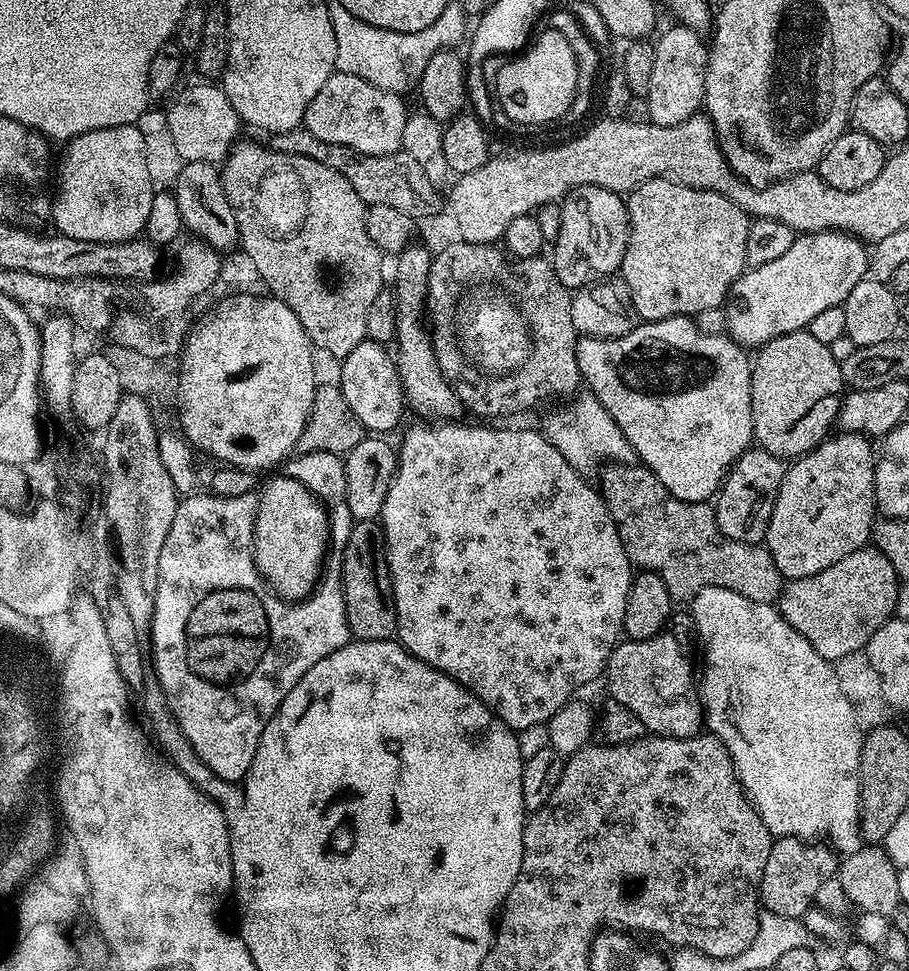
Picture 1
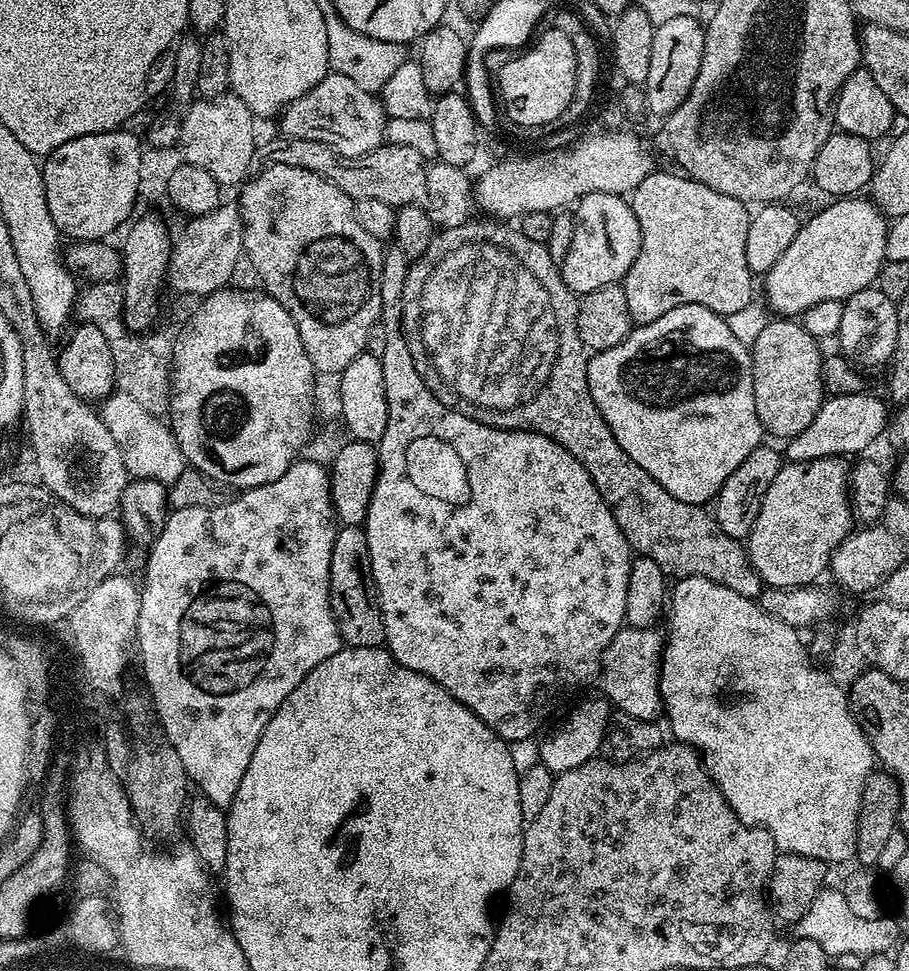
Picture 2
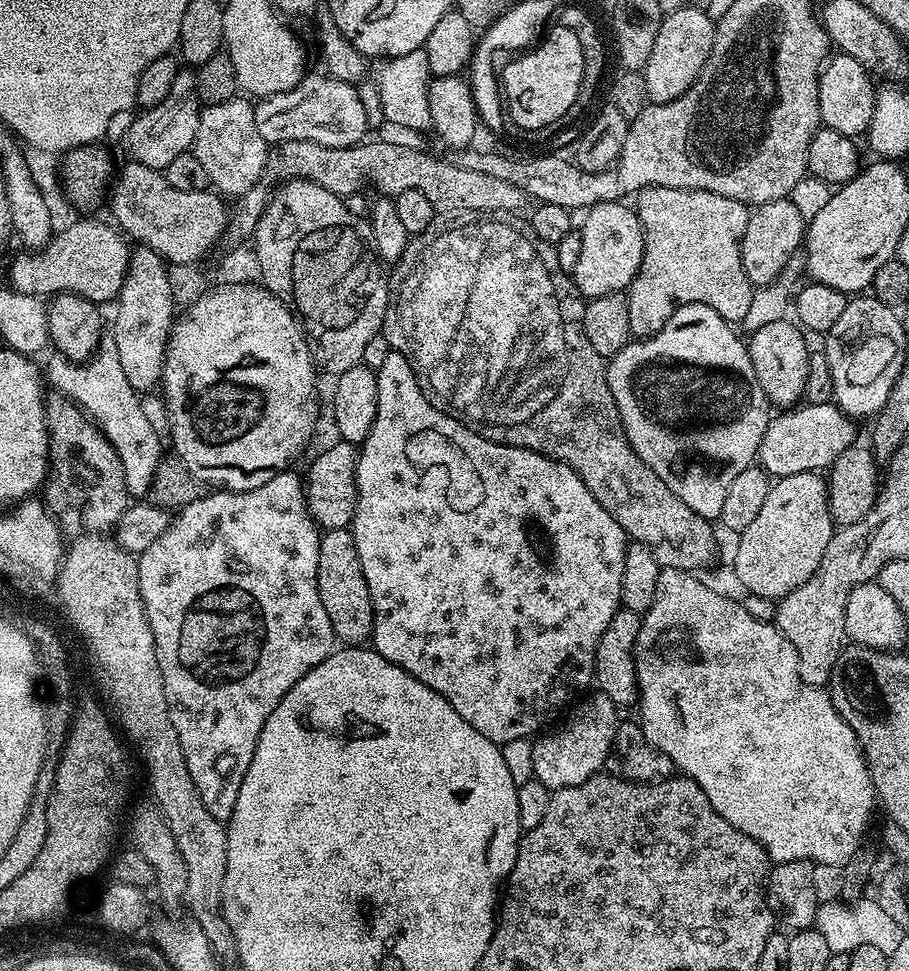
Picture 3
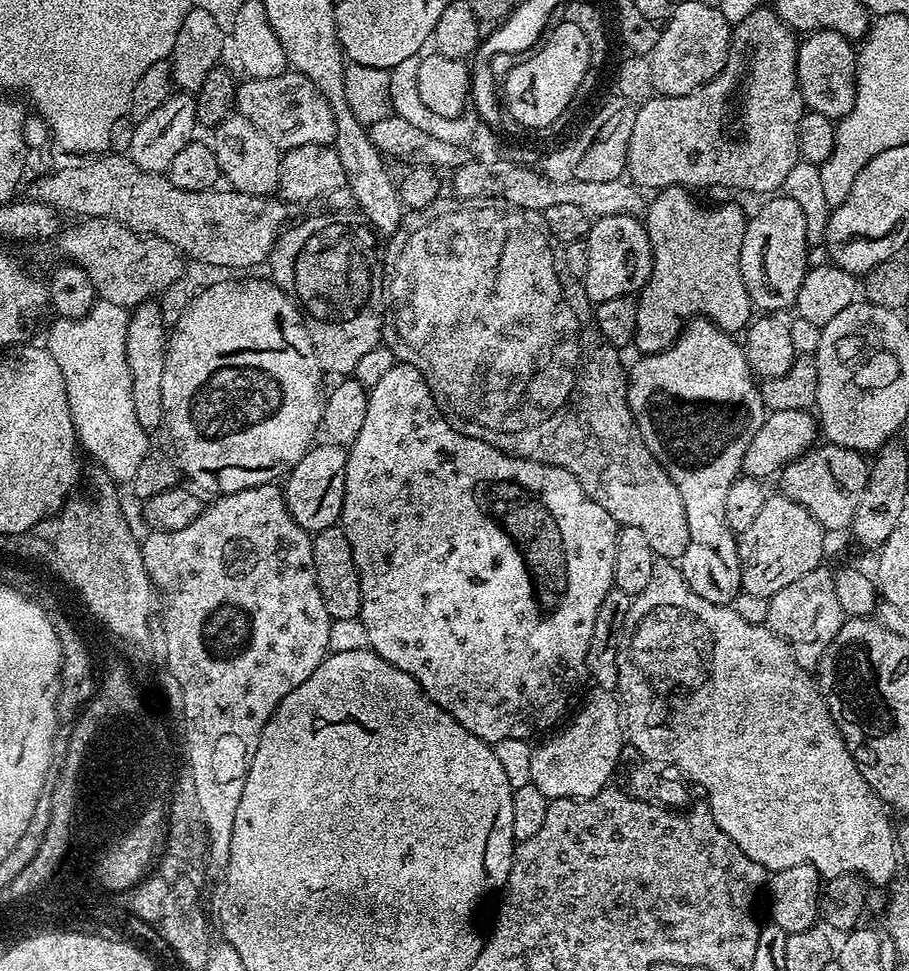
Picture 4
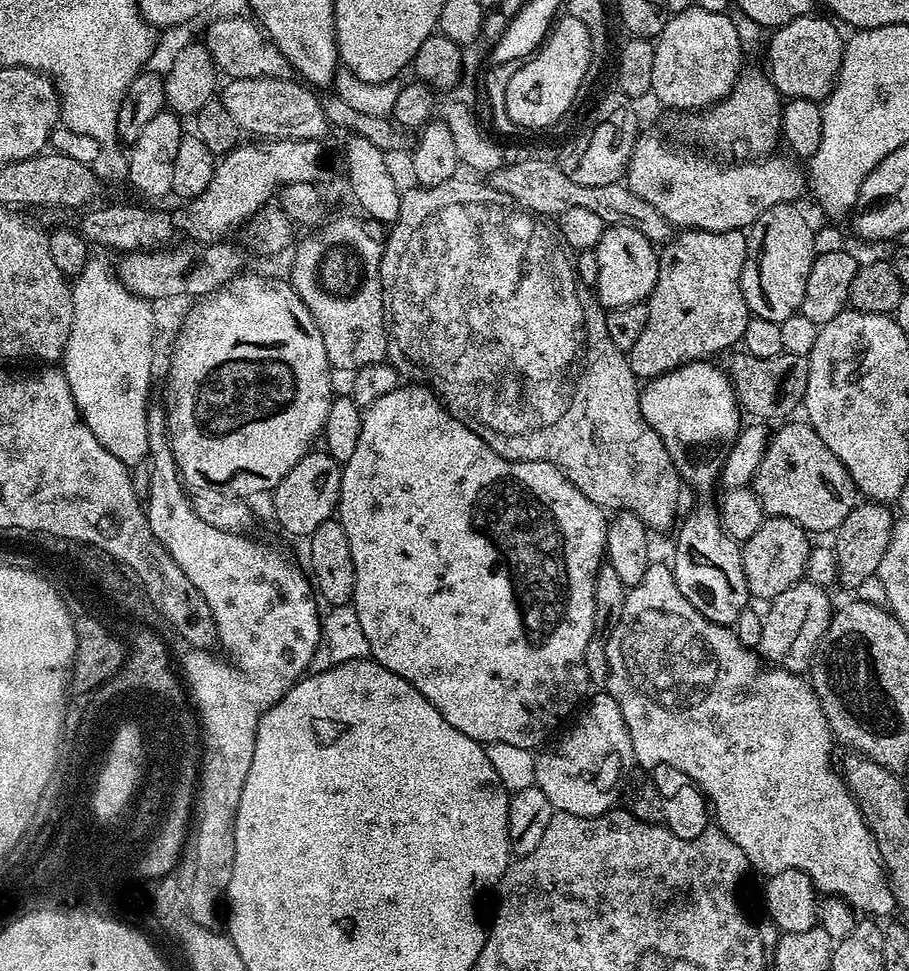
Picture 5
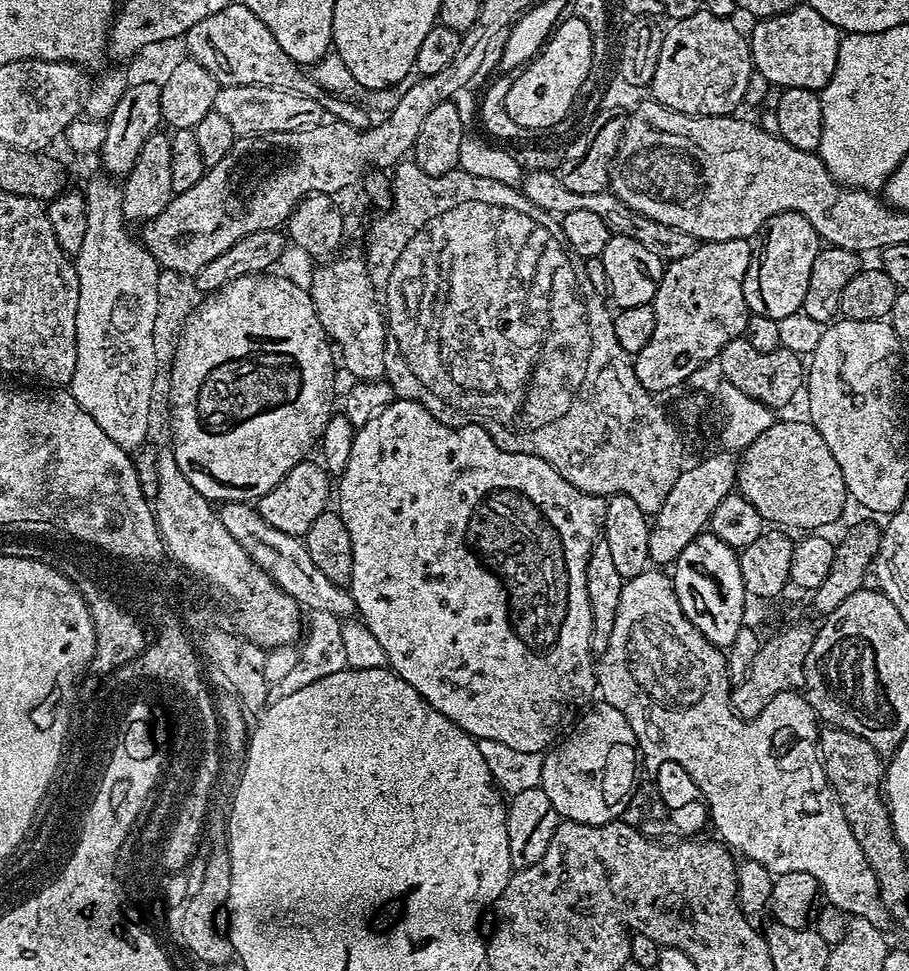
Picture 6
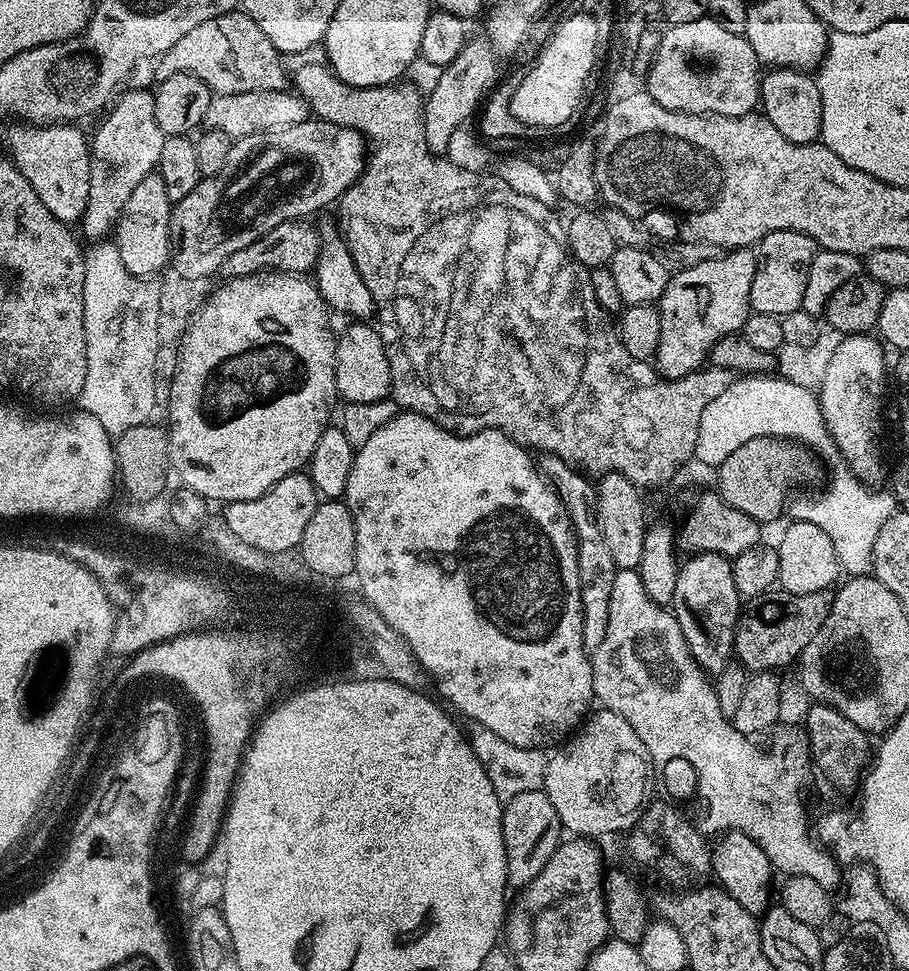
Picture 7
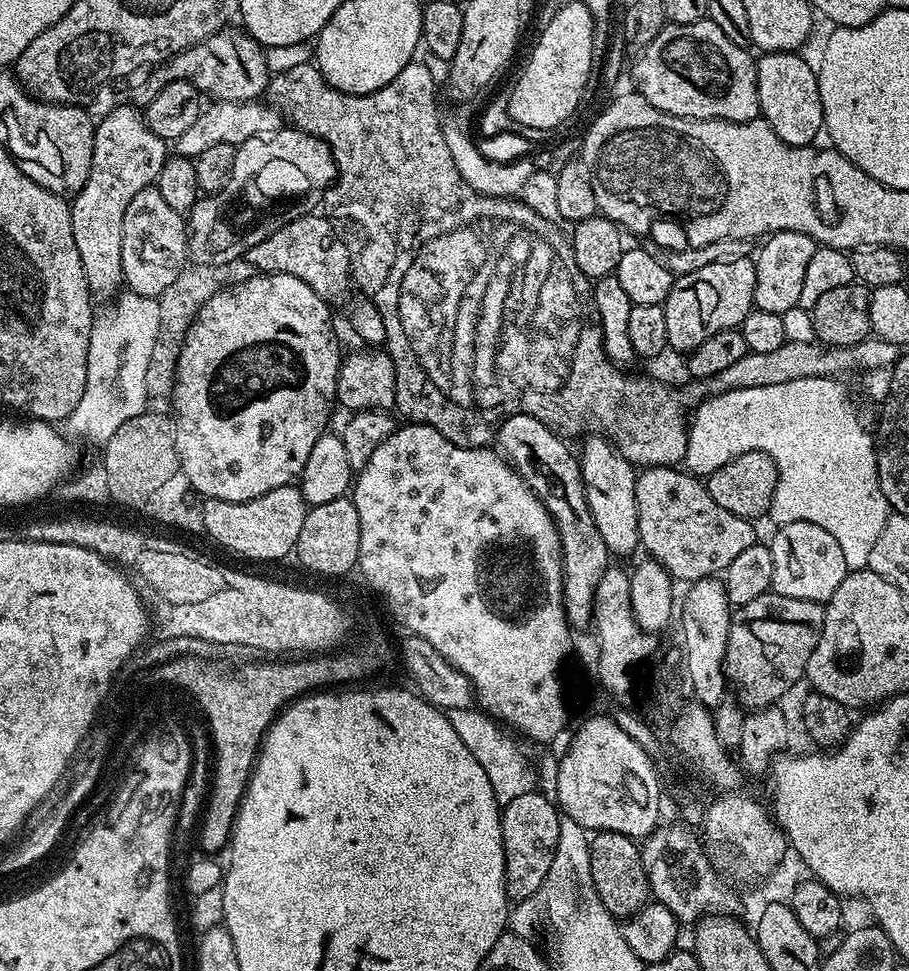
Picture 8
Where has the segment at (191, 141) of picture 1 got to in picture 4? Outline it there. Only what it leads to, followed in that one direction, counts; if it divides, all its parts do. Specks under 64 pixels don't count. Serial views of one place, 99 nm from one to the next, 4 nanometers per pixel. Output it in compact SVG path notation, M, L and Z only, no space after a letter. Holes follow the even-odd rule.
M233 114L215 126L211 136L210 143L215 158L218 159L221 177L230 182L229 187L233 191L251 196L271 195L277 191L280 183L281 151L249 119Z

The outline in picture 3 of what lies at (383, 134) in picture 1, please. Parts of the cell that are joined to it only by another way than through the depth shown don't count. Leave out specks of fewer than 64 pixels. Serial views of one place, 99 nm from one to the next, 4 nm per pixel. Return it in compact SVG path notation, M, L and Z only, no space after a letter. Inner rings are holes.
M327 74L305 75L290 90L257 99L253 116L254 124L268 146L287 140L309 140L331 148L355 148L370 132L357 85L338 81Z

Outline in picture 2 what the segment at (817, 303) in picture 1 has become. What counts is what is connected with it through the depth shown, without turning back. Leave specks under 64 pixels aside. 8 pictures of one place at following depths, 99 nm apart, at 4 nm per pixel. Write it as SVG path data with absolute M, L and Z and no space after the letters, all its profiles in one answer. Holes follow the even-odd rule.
M864 198L833 199L821 212L814 213L809 220L805 219L798 234L794 234L794 242L786 246L782 258L774 262L769 272L763 273L763 299L777 317L799 318L806 310L810 310L810 306L815 306L818 302L846 301L863 288L869 287L879 277L880 268L886 263L889 221L871 199L860 199Z

